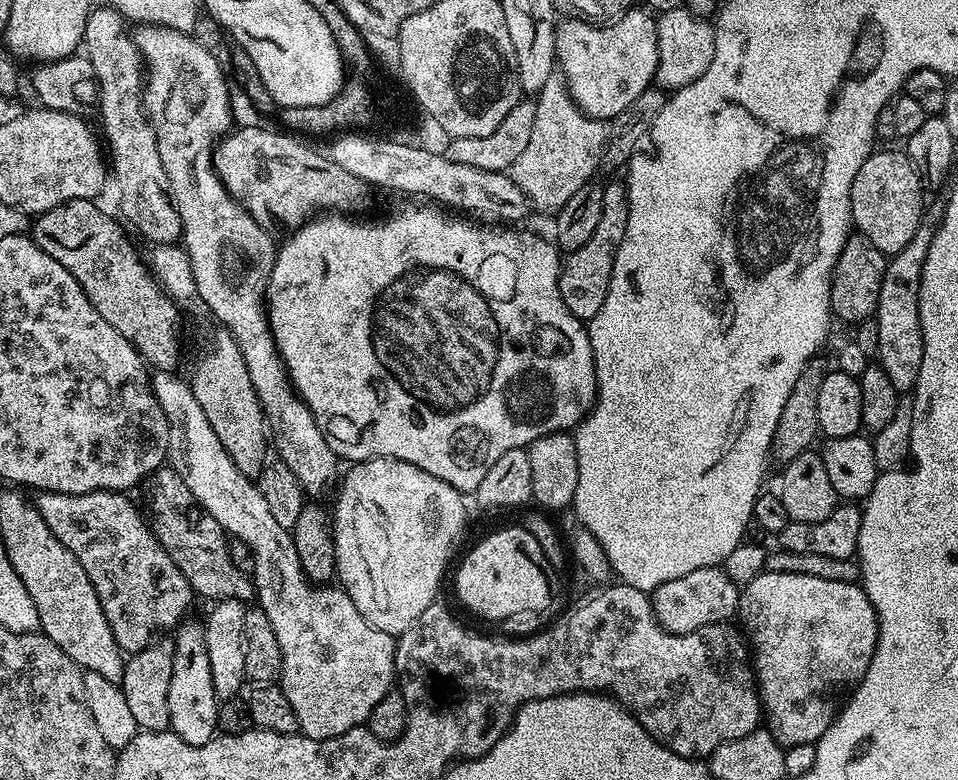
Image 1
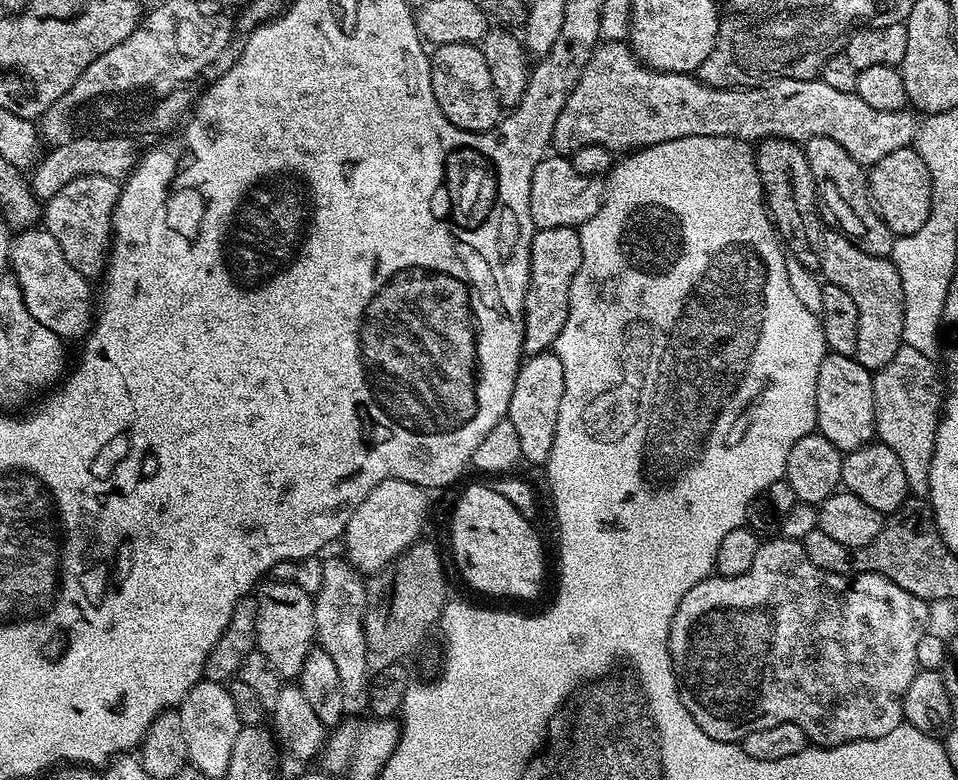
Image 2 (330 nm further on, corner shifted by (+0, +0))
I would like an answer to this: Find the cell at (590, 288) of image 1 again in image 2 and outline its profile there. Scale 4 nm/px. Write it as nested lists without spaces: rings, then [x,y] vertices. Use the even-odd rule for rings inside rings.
[[[554,226],[536,228],[530,246],[530,287],[524,299],[524,351],[525,357],[549,351],[555,345],[570,310],[570,286],[574,274],[582,266],[582,242],[575,228]]]

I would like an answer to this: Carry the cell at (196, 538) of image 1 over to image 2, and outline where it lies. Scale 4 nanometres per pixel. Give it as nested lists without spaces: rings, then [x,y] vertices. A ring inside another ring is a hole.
[[[268,578],[259,585],[256,601],[256,648],[270,662],[281,681],[292,682],[299,677],[306,654],[314,647],[316,640],[316,619],[314,618],[314,596],[307,593],[295,580],[280,581]]]

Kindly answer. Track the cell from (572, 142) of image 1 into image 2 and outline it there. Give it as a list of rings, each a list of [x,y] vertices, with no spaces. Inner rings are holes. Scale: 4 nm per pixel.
[[[610,40],[597,44],[582,70],[582,78],[578,78],[574,90],[566,98],[566,106],[562,106],[558,122],[554,122],[551,147],[557,153],[571,154],[582,150],[582,146],[597,144],[609,148],[613,154],[624,154],[629,150],[649,148],[651,144],[670,142],[674,138],[695,136],[735,136],[738,140],[749,142],[765,138],[803,142],[817,136],[834,138],[834,142],[838,142],[838,146],[842,146],[854,162],[871,166],[886,158],[886,154],[909,147],[915,141],[917,127],[917,117],[911,111],[873,110],[855,92],[833,90],[819,78],[782,78],[757,88],[715,88],[706,86],[695,75],[686,72],[656,72],[646,68],[627,43]]]

